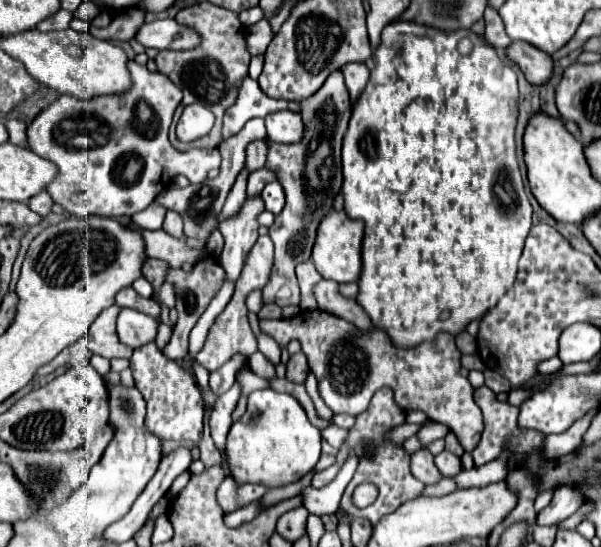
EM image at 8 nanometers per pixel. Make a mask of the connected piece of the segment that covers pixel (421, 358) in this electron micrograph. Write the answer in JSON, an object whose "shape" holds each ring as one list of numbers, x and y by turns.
{"shape":[[320,309,300,311,292,319,260,319,260,329,272,335,280,347,286,347,290,339,302,343,302,351,318,379,320,395,334,415,348,413,356,417,368,409,376,389,390,387,402,411,416,409,426,413,430,421,450,427,468,453,478,445,484,429,482,411,474,401,474,387,464,375,460,375,462,353,450,333,438,333,434,341,400,349,390,337,386,337,386,331,378,327,372,327,370,333,360,331,346,319]]}

